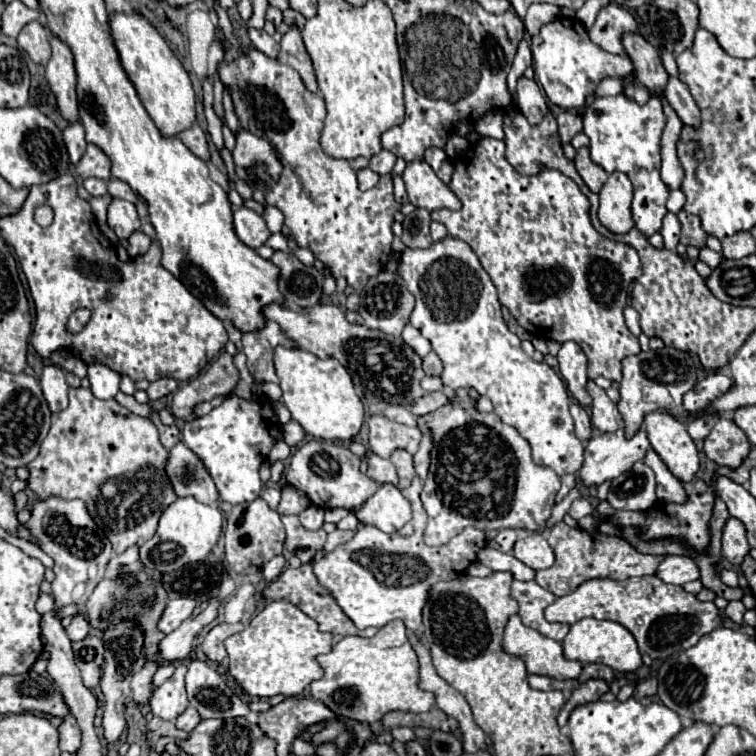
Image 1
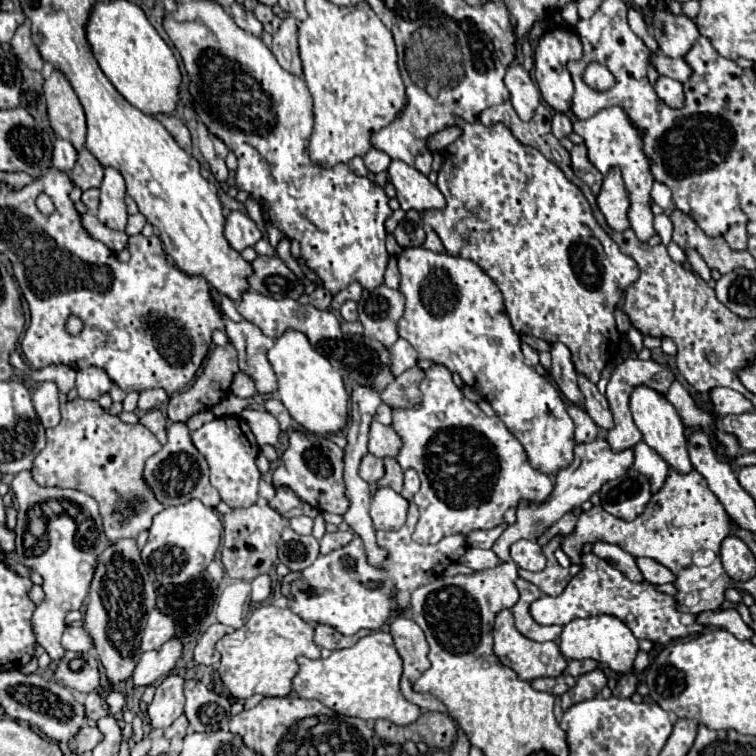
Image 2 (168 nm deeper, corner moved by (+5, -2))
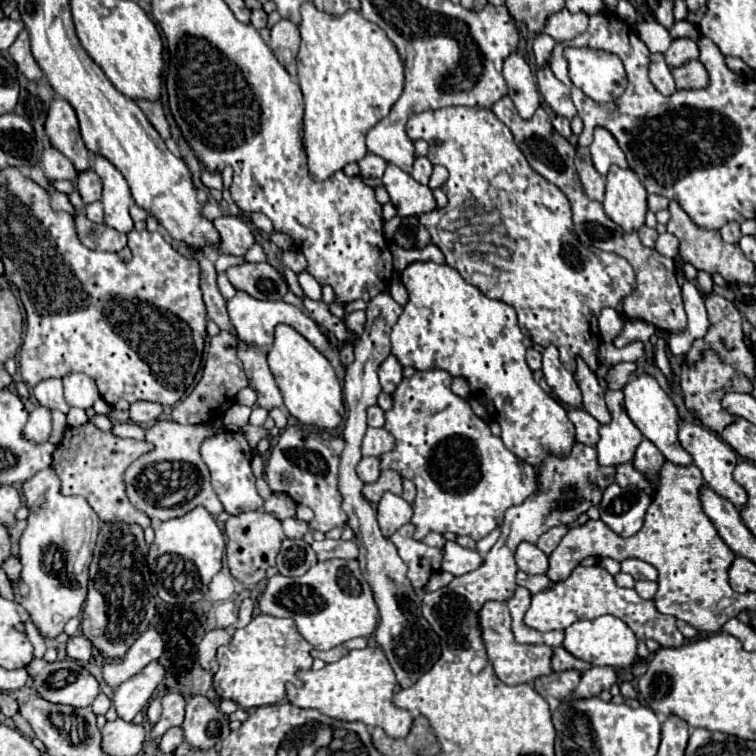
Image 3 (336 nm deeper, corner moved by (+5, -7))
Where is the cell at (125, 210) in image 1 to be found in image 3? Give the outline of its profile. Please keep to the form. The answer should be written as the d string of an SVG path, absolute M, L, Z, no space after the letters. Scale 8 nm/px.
M95 155L93 171L103 181L103 207L105 207L105 225L129 233L133 229L133 219L129 215L129 207L133 205L133 197L125 177L115 169L115 165L103 155Z

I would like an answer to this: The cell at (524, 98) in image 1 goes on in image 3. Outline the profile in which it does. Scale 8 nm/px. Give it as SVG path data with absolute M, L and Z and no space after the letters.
M511 53L503 63L503 77L509 85L509 97L513 99L519 115L531 119L535 109L541 105L535 75L531 73L525 57L521 53Z

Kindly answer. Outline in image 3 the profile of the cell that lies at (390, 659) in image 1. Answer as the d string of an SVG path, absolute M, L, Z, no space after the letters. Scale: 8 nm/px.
M365 647L349 651L337 663L329 663L319 671L307 669L297 673L303 687L297 689L287 683L287 699L301 709L317 709L319 713L339 721L361 721L371 727L381 727L389 737L405 737L413 725L413 717L405 709L393 705L393 689L397 685L395 673L379 647Z

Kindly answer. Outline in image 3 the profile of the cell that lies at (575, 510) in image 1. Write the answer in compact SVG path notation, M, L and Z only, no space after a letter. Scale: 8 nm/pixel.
M553 527L553 529L549 529L547 533L543 533L543 535L539 537L537 547L539 547L543 553L549 555L549 553L559 545L559 541L565 537L567 531L569 531L567 527Z

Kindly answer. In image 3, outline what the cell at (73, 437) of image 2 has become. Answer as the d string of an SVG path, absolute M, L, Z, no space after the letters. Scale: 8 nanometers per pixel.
M85 423L81 427L67 427L63 433L63 441L53 453L53 469L61 479L61 493L83 495L101 521L125 521L149 527L149 517L145 517L145 513L129 503L123 485L123 471L149 449L153 449L153 445L149 445L147 441L119 439L111 431L103 433L91 423Z

